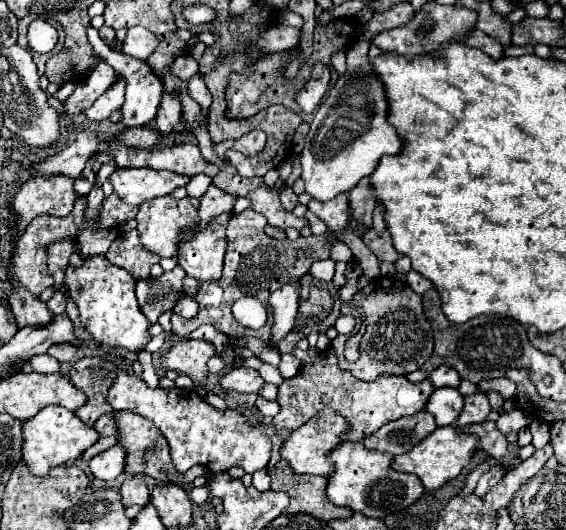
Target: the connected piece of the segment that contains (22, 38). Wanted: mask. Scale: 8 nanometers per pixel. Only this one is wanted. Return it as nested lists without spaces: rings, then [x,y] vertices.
[[[25,16],[25,18],[19,18],[18,20],[18,40],[17,44],[20,46],[27,47],[27,26],[29,26],[29,22],[33,20],[33,18],[37,18],[37,16]]]

